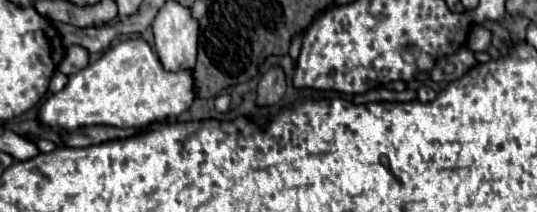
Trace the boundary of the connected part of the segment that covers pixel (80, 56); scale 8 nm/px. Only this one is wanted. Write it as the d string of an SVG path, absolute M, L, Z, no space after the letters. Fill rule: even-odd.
M71 46L71 48L67 50L67 54L65 54L65 60L61 62L61 68L59 68L59 70L61 70L63 74L71 76L71 74L77 74L81 68L85 68L87 62L89 62L87 50L81 48L81 46Z

